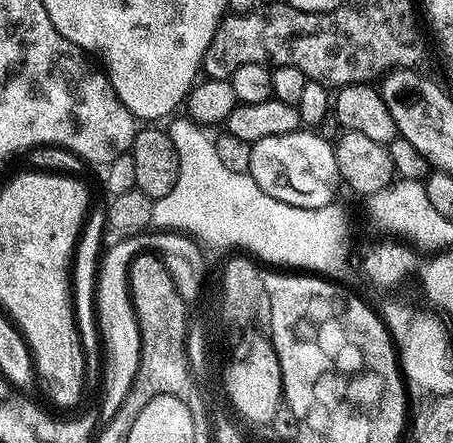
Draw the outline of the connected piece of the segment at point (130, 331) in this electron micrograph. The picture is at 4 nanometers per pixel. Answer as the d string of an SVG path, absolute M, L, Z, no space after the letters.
M138 235L135 237L135 243L128 241L121 243L123 247L106 248L107 256L98 268L103 274L103 321L97 325L97 331L107 331L107 343L101 347L101 351L111 351L111 367L101 367L101 383L107 386L107 420L113 417L113 413L117 413L115 403L125 401L125 393L129 393L139 368L141 337L139 322L135 319L135 308L131 305L131 292L127 281L127 273L131 266L127 251L135 251L139 243L151 243L151 239Z

